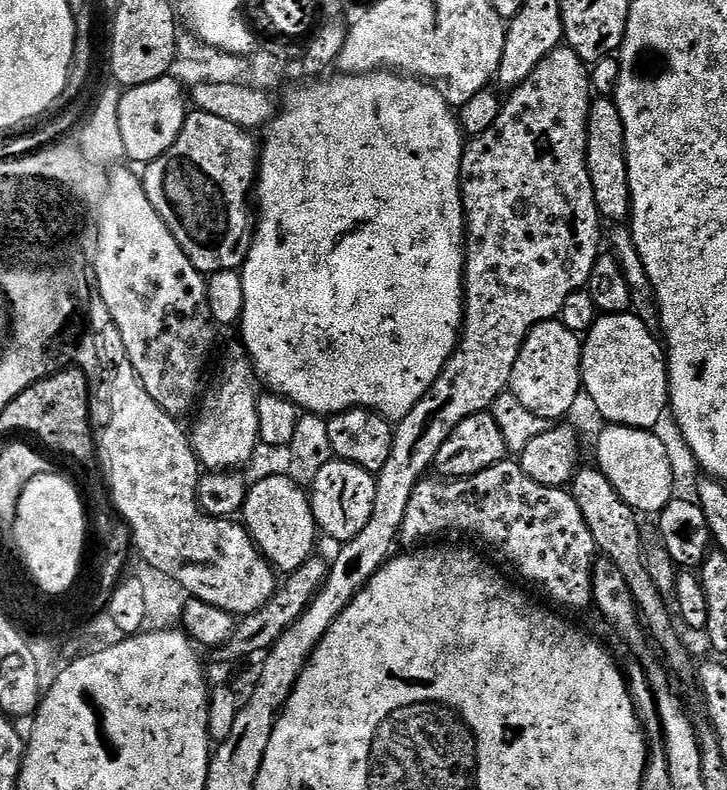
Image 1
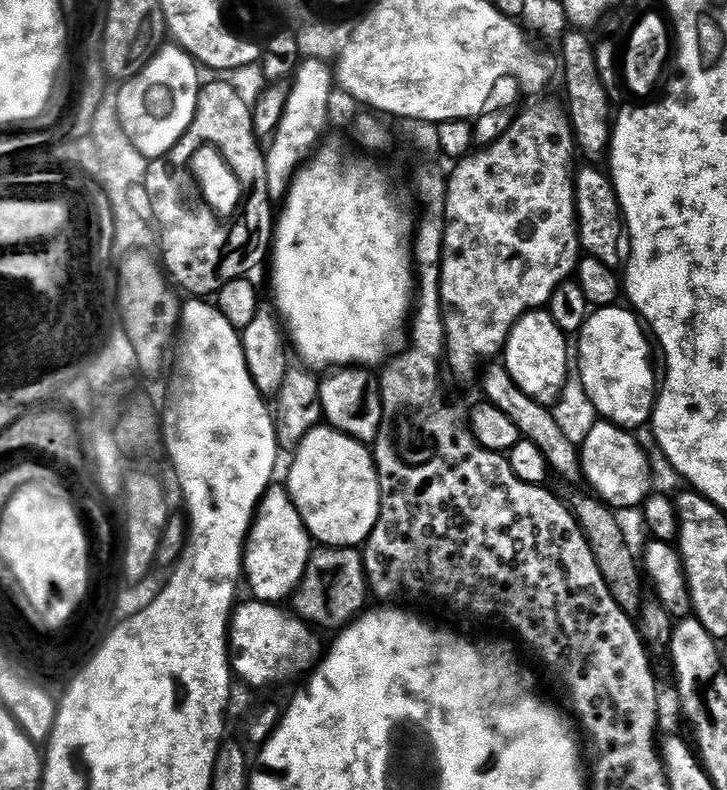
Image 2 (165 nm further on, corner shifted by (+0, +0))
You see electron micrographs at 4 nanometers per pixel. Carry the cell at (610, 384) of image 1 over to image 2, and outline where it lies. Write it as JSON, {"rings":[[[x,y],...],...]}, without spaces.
{"rings":[[[627,307],[596,308],[589,315],[584,329],[579,332],[580,363],[578,369],[585,387],[585,395],[596,407],[597,413],[609,424],[619,424],[625,430],[637,430],[649,423],[658,395],[658,372],[652,369],[652,348],[648,345],[649,333],[635,311]]]}

